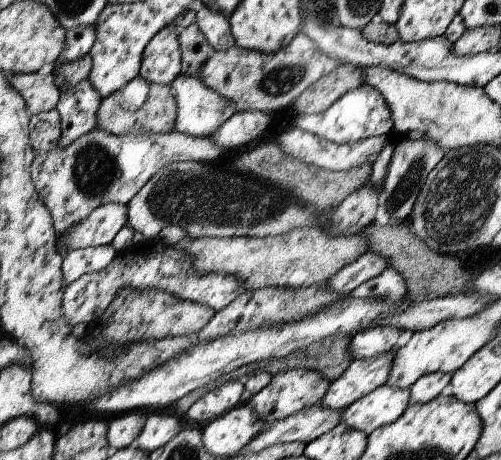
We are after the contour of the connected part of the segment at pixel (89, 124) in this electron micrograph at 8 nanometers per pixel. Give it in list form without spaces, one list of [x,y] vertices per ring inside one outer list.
[[[89,79],[60,92],[56,109],[61,115],[59,146],[62,149],[70,147],[82,135],[98,130],[96,113],[100,102],[101,97],[90,85]]]

